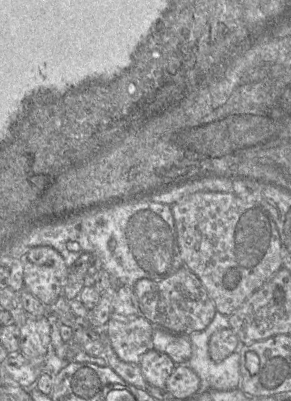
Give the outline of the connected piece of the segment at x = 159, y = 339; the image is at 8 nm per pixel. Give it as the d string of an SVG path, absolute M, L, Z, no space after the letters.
M154 326L152 348L167 354L176 365L187 363L192 354L189 335L171 333Z

